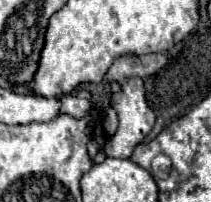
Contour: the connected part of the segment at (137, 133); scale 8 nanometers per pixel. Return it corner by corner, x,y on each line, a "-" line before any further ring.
126,78
126,82
120,86
120,92
112,94
112,108
118,114
118,132
108,140
108,156
112,158
130,158
132,150
144,140
144,136
152,130
156,122
154,110
146,102
146,88
140,78

